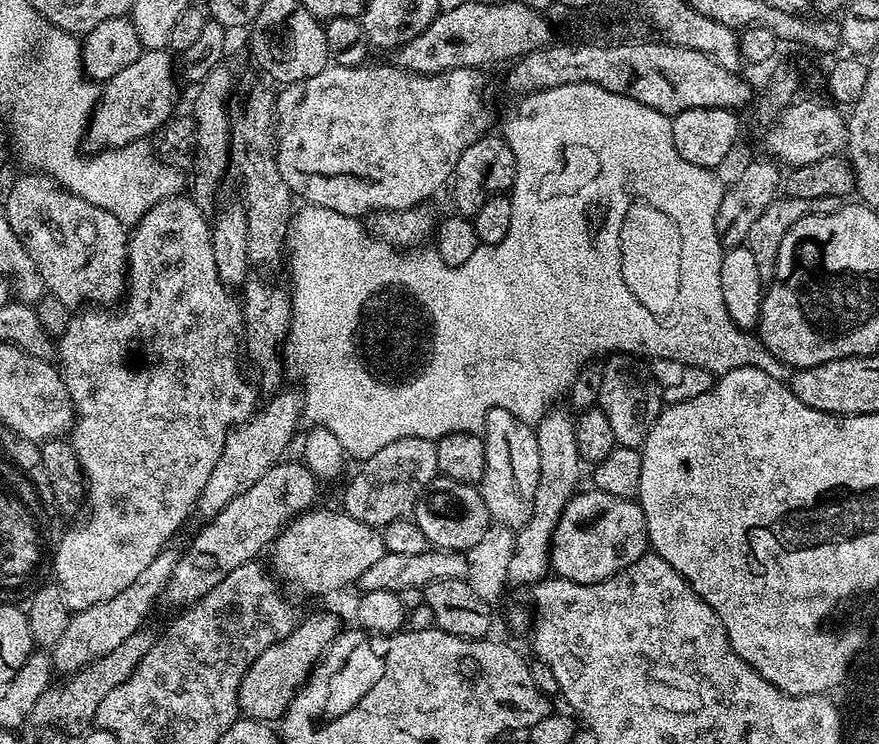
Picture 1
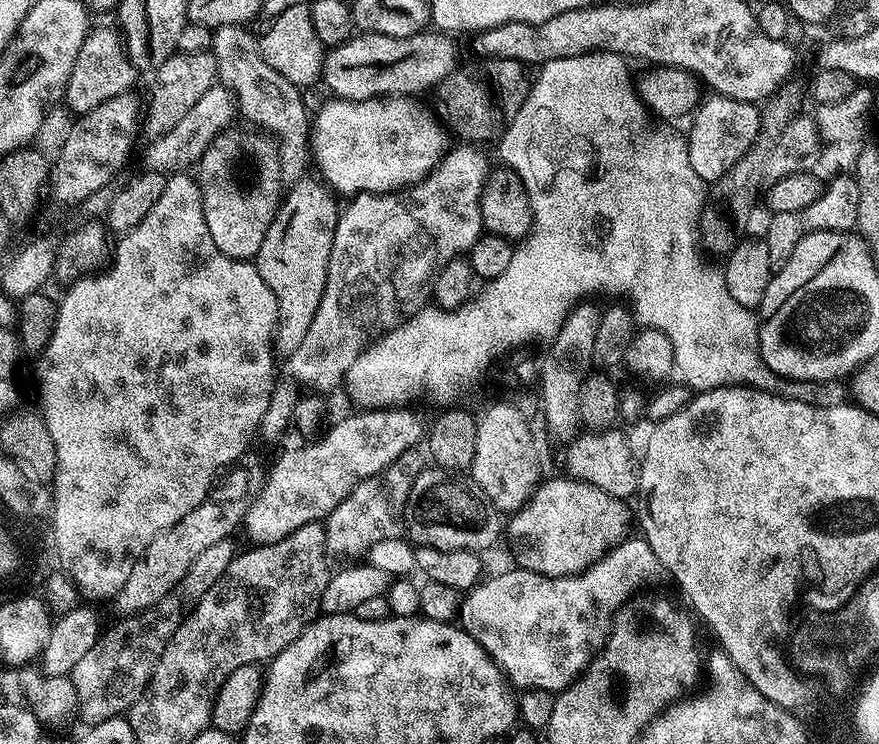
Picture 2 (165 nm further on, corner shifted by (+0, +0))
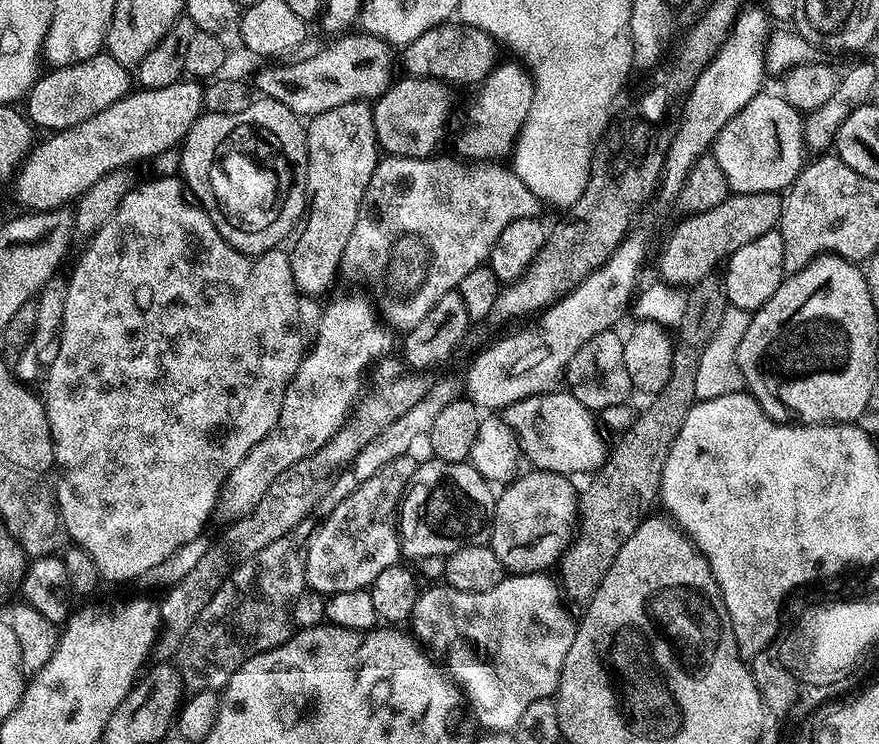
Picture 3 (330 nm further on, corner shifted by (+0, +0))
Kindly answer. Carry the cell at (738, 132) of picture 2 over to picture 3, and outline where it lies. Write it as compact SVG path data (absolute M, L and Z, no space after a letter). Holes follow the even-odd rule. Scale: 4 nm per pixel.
M761 90L718 134L716 141L712 143L710 154L722 168L722 174L726 174L728 187L733 193L745 192L746 194L758 194L759 192L779 192L792 187L796 175L806 163L806 145L804 143L804 121L801 113L797 112L790 102L786 102L783 95L776 96L769 90Z

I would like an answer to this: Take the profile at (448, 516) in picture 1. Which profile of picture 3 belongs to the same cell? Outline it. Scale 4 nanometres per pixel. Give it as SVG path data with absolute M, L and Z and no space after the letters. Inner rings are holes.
M428 458L425 464L417 463L414 478L400 502L401 553L419 562L428 555L445 557L466 546L487 545L492 538L496 497L493 485L478 474L472 463L442 462L435 458Z

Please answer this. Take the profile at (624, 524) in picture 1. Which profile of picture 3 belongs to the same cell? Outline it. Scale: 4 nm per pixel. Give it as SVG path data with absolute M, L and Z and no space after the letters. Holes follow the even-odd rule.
M528 470L525 476L517 475L497 495L490 547L509 573L543 573L571 547L578 531L580 510L578 488L572 483L560 472Z

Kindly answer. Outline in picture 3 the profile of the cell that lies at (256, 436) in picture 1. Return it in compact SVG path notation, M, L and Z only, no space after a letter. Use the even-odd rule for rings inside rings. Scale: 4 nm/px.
M390 155L377 159L374 174L366 186L364 197L360 200L358 222L354 226L354 230L350 230L350 238L346 242L344 253L340 258L338 272L343 279L345 276L348 280L369 280L372 283L373 294L388 300L392 296L391 290L388 289L388 267L392 264L392 252L396 252L400 248L400 308L394 309L388 316L389 321L387 320L387 323L393 329L407 330L413 328L418 322L422 322L422 318L426 318L426 314L430 311L430 306L434 306L434 302L438 302L438 298L442 298L442 294L457 291L462 278L466 278L466 274L470 274L470 270L481 267L487 261L488 256L492 253L494 242L498 242L498 234L502 234L502 230L506 230L506 226L510 226L510 222L514 222L523 216L536 216L539 213L539 208L542 208L540 199L533 195L531 190L522 182L522 178L518 178L511 167L504 165L503 168L503 163L500 162L469 162L464 158L447 160L446 157L440 155L433 155L427 160Z

